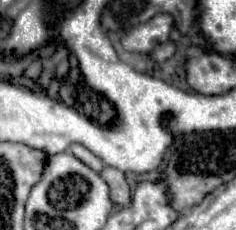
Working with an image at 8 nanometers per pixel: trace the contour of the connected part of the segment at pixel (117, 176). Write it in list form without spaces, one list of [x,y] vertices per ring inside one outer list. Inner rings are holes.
[[[104,167],[100,171],[100,177],[110,187],[110,199],[112,199],[112,203],[124,207],[126,201],[124,201],[124,195],[122,195],[122,171],[120,169],[114,169],[114,167]]]

